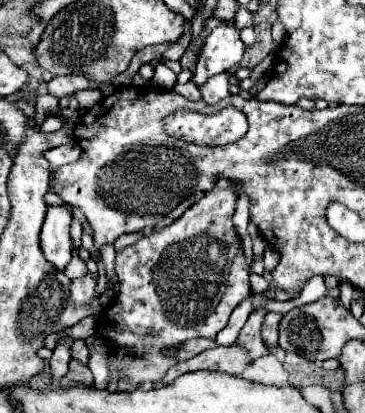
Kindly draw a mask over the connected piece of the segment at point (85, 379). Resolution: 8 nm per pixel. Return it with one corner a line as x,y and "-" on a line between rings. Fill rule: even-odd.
72,360
68,374
64,376
64,380
60,384
74,384
74,382
80,382
80,384
86,384
86,386
92,384
90,368
86,364
82,364
80,360

